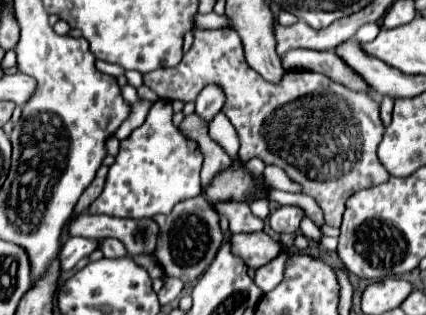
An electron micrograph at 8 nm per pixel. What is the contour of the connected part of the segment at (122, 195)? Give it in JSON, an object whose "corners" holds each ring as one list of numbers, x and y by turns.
{"corners":[[159,100,151,106,145,124,139,126,129,138,121,140,121,150,107,174,105,188,101,196,89,206,87,210,89,214,109,214,109,216,121,216,121,218,145,218,155,214,169,214,177,202,201,194,199,172,203,164,203,154,195,140,189,140,181,134,181,130,171,122,171,116,173,116,171,102]]}

